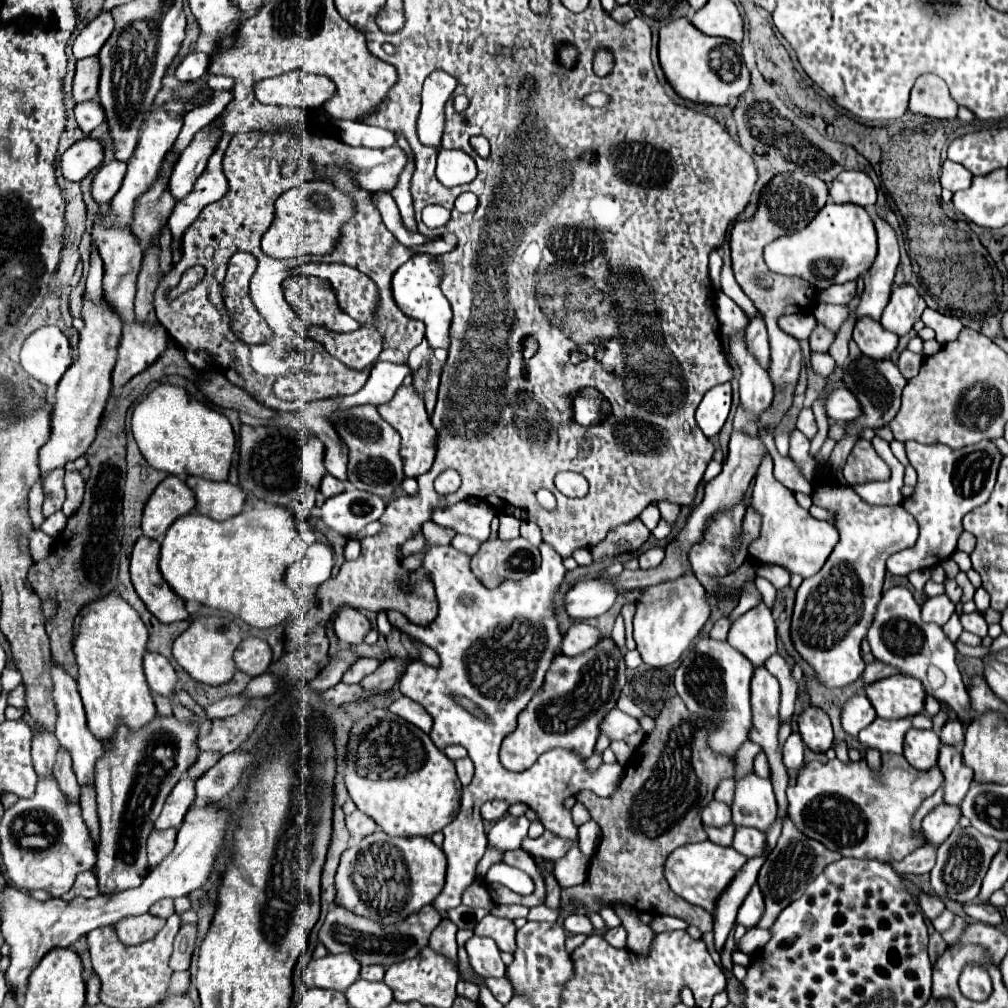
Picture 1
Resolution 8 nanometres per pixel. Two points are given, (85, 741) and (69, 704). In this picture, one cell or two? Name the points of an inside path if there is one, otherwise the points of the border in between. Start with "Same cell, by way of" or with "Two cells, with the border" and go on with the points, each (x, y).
Same cell, by way of (74, 724)

